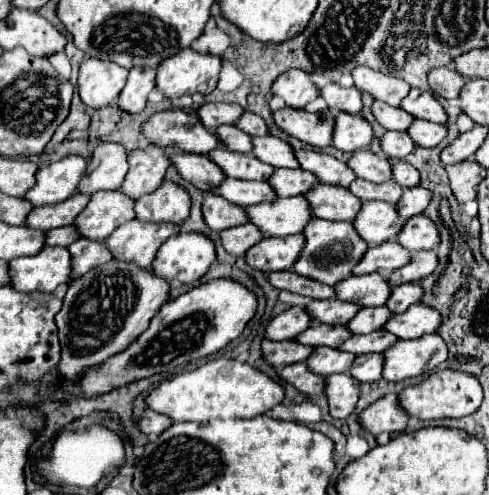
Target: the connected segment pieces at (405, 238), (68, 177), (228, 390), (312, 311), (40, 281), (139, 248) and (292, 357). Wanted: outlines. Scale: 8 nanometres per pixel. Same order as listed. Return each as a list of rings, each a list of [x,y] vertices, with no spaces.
[[[416,214],[414,218],[408,218],[404,222],[396,242],[410,252],[434,250],[440,242],[440,234],[430,218],[426,218],[424,214]]]
[[[70,156],[48,166],[40,166],[36,172],[36,184],[22,196],[32,206],[48,206],[70,198],[76,192],[86,160]]]
[[[210,360],[202,366],[198,366],[192,372],[184,372],[172,380],[162,382],[158,388],[154,388],[148,398],[146,398],[146,408],[154,410],[158,414],[168,416],[172,422],[198,422],[198,424],[206,424],[212,418],[254,418],[264,414],[266,410],[270,410],[272,406],[280,404],[284,400],[284,388],[270,380],[266,374],[258,372],[256,368],[236,362],[236,360]]]
[[[336,298],[332,300],[312,300],[306,304],[306,312],[314,322],[322,324],[346,324],[360,306],[350,306],[350,302],[338,302]]]
[[[44,246],[34,256],[10,260],[8,276],[8,286],[14,290],[54,292],[70,276],[70,252],[62,246]]]
[[[134,218],[108,236],[106,248],[116,260],[148,268],[162,242],[166,242],[176,230],[178,226],[146,226],[146,222]]]
[[[262,340],[262,358],[266,364],[270,364],[276,370],[280,366],[288,366],[288,364],[306,360],[310,356],[310,352],[312,352],[310,346],[302,346],[294,340],[284,340],[284,342]]]

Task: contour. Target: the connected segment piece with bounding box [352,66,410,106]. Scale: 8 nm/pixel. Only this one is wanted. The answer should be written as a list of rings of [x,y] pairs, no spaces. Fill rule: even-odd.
[[[356,66],[352,70],[352,78],[354,78],[354,86],[360,92],[368,92],[374,100],[382,100],[390,106],[398,106],[398,102],[410,92],[410,86],[400,78],[386,76],[366,66]]]

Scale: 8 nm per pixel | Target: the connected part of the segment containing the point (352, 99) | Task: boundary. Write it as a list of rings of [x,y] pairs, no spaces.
[[[328,84],[320,90],[320,96],[326,100],[330,110],[348,112],[352,116],[360,114],[362,100],[360,100],[360,92],[356,88],[342,88],[338,84]]]

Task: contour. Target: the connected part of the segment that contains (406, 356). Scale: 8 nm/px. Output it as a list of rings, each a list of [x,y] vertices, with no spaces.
[[[424,334],[416,340],[396,340],[382,352],[382,356],[382,378],[388,382],[400,382],[432,372],[448,358],[448,348],[438,334]]]

